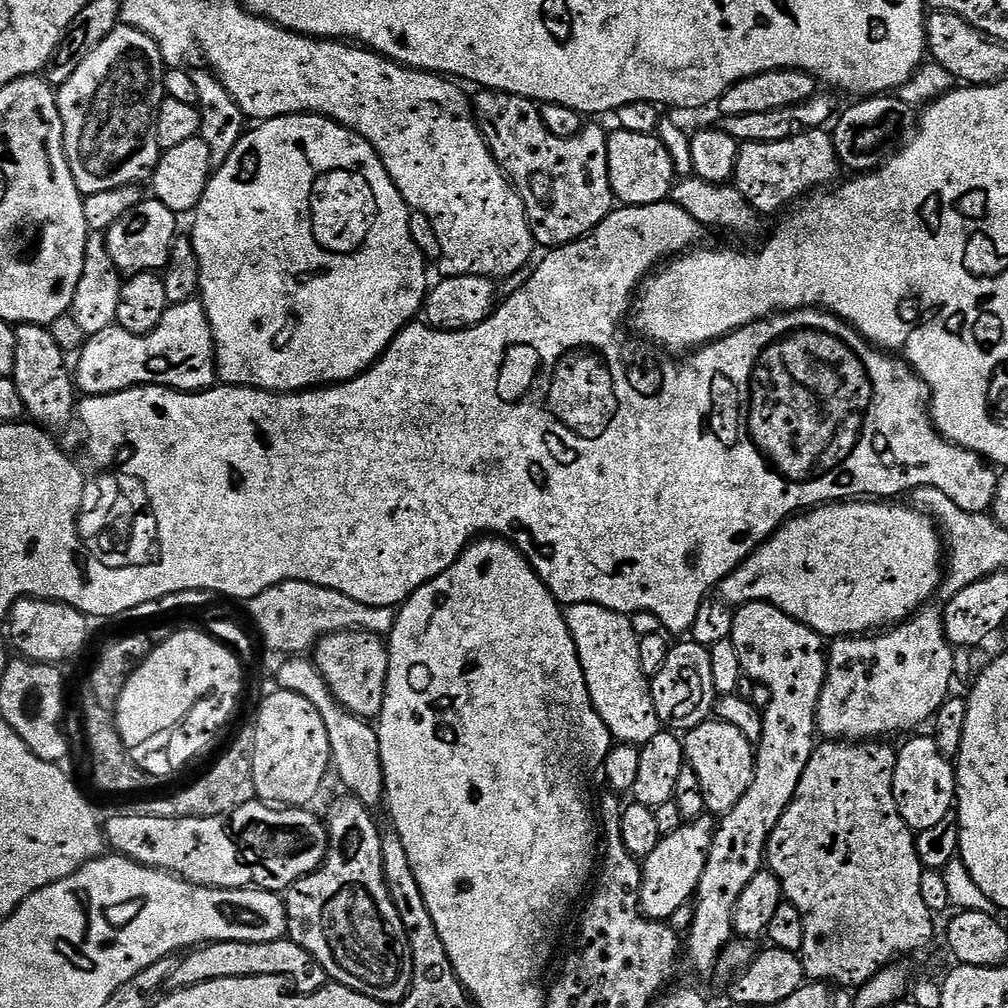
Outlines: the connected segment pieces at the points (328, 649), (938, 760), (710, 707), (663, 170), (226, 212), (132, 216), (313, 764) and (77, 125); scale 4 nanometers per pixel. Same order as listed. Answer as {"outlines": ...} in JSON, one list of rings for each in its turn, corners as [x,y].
{"outlines":[[[[353,630],[325,636],[314,649],[314,663],[346,711],[363,718],[379,717],[388,685],[388,645],[383,635]]],[[[931,735],[916,736],[899,745],[896,765],[892,771],[892,789],[898,814],[907,822],[913,833],[930,830],[953,811],[956,803],[956,769],[953,761],[939,749]]],[[[673,643],[661,669],[650,680],[654,710],[658,714],[661,725],[680,734],[686,734],[691,728],[696,728],[709,719],[713,715],[718,699],[714,686],[711,651],[705,645],[687,643]]],[[[623,130],[608,132],[608,173],[613,197],[624,206],[663,204],[672,195],[678,177],[670,153],[656,134],[634,134]]],[[[283,116],[282,118],[274,118],[273,120],[261,120],[255,126],[249,127],[244,135],[240,137],[238,146],[234,146],[234,150],[230,150],[230,154],[226,158],[224,164],[219,165],[213,171],[212,178],[209,180],[206,190],[200,199],[200,205],[194,210],[196,221],[192,224],[192,233],[190,239],[196,257],[200,263],[200,290],[199,295],[202,297],[202,303],[208,321],[212,326],[212,333],[216,342],[216,374],[224,384],[232,384],[236,388],[261,388],[267,392],[303,392],[314,388],[322,388],[333,384],[342,384],[346,380],[353,380],[354,377],[360,376],[372,367],[379,360],[380,355],[390,346],[390,342],[406,325],[413,323],[417,319],[416,316],[421,315],[422,309],[426,304],[426,297],[430,291],[430,283],[428,284],[428,268],[426,265],[426,257],[420,253],[418,246],[414,242],[414,238],[410,234],[410,209],[407,202],[402,198],[402,194],[398,190],[398,186],[394,186],[394,182],[390,178],[390,174],[386,170],[386,166],[380,161],[380,156],[374,150],[374,146],[370,142],[366,142],[366,138],[362,138],[358,133],[352,132],[346,126],[342,126],[337,120],[328,120],[325,116]]],[[[144,198],[130,214],[118,218],[107,232],[108,250],[114,266],[121,274],[155,272],[168,267],[172,256],[172,243],[178,238],[176,232],[177,213],[172,212],[161,200]]],[[[273,690],[260,704],[256,712],[256,732],[252,737],[252,769],[254,770],[254,790],[257,797],[269,806],[299,808],[311,805],[311,800],[320,792],[328,770],[333,767],[330,738],[327,737],[326,723],[322,715],[310,701],[294,692]]],[[[117,26],[90,54],[65,84],[56,92],[64,131],[65,157],[74,182],[83,197],[102,194],[102,190],[118,190],[127,184],[143,185],[158,166],[162,149],[156,137],[156,111],[165,100],[164,74],[166,65],[160,47],[142,30]]]]}

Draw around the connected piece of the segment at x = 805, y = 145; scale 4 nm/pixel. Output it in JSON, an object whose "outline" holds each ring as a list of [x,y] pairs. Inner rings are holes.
{"outline":[[[815,128],[782,142],[750,140],[741,143],[734,186],[754,211],[783,213],[787,204],[795,205],[801,198],[835,185],[839,172],[842,172],[842,165],[836,157],[831,131]]]}

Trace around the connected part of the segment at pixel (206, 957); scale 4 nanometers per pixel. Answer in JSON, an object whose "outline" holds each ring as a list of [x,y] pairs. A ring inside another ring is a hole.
{"outline":[[[290,938],[274,942],[218,942],[205,944],[189,951],[177,963],[170,981],[173,989],[179,990],[198,986],[207,980],[218,978],[250,978],[251,976],[282,976],[289,981],[296,980],[297,989],[311,994],[329,983],[327,970]]]}

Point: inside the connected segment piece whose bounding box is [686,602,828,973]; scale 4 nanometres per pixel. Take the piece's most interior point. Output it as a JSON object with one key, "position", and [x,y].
{"position":[790,659]}

